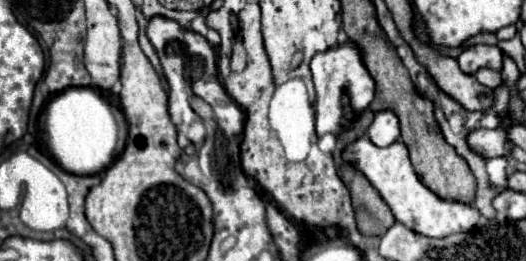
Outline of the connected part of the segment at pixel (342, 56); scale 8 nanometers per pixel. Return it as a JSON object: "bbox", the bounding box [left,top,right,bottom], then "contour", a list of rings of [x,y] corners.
{"bbox":[309,45,375,137],"contour":[[[337,45],[335,49],[329,49],[327,53],[317,53],[311,63],[309,63],[311,75],[313,75],[313,85],[315,85],[315,127],[317,127],[317,137],[323,137],[325,133],[339,135],[347,129],[345,119],[343,119],[343,105],[341,97],[343,93],[349,97],[349,107],[355,119],[369,107],[373,101],[375,93],[375,81],[371,81],[371,75],[367,69],[363,69],[363,61],[359,61],[359,49],[355,45]]]}

